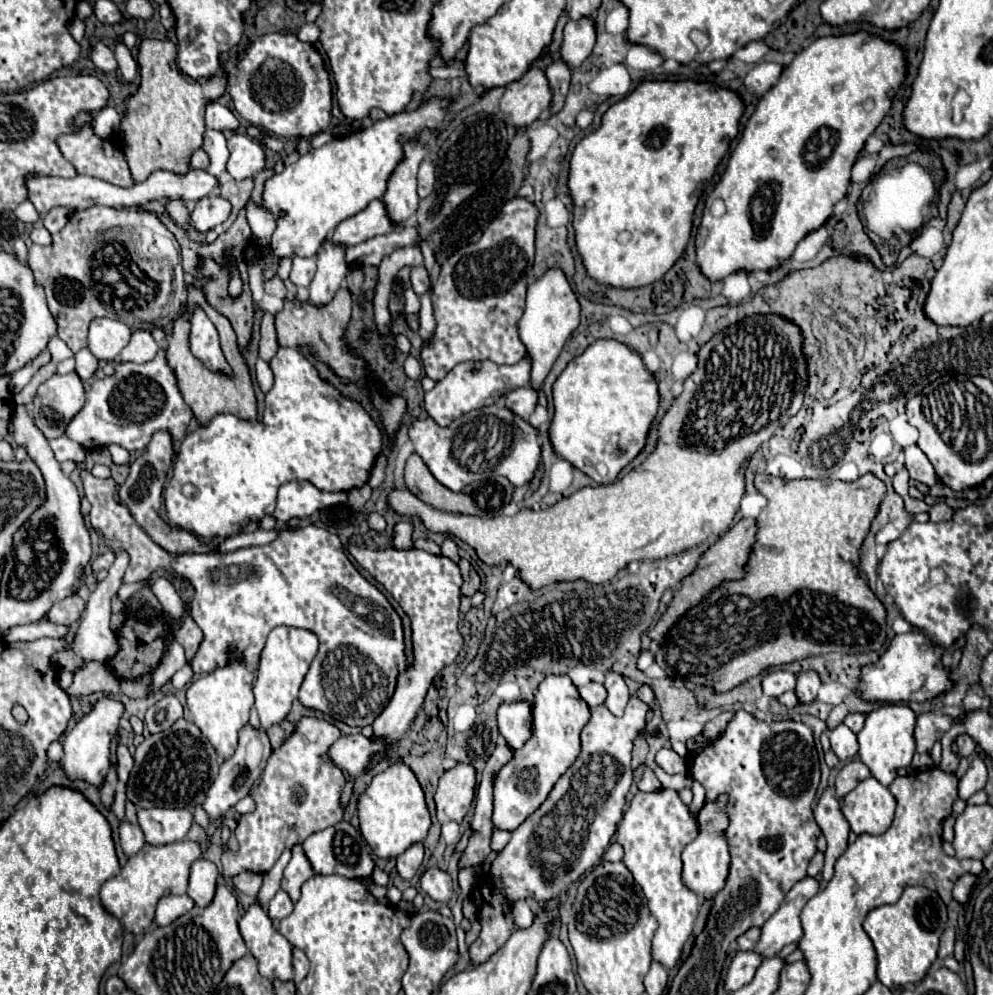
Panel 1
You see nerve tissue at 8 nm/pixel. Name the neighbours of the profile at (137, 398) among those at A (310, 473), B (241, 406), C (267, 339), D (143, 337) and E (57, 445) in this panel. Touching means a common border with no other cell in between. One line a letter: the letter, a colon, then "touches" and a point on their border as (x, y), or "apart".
A: touches (185, 436)
B: touches (176, 384)
C: apart
D: touches (140, 362)
E: touches (76, 441)

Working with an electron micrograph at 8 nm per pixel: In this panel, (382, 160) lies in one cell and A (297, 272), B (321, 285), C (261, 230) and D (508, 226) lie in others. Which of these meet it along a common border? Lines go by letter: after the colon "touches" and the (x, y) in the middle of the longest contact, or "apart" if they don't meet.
A: touches (303, 256)
B: touches (320, 245)
C: touches (273, 219)
D: apart

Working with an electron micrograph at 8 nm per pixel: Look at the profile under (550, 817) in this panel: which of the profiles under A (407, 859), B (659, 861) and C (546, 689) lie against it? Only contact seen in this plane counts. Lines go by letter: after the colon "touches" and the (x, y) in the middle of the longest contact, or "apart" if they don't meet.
A: apart
B: touches (622, 814)
C: touches (561, 774)

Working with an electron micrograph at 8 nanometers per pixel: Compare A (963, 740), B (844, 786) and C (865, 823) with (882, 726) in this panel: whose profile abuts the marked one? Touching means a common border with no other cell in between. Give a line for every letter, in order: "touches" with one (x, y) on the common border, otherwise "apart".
A: apart
B: touches (865, 764)
C: touches (879, 781)

